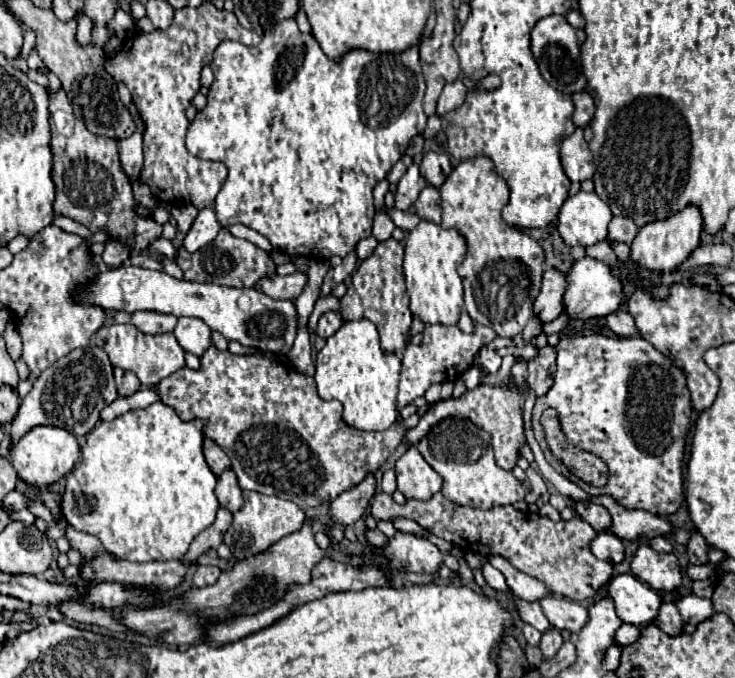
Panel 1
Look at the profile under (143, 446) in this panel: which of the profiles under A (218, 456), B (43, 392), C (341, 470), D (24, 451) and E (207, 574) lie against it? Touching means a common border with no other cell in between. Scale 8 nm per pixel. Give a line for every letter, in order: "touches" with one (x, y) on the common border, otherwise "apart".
A: touches (205, 458)
B: touches (94, 427)
C: touches (181, 419)
D: touches (76, 462)
E: apart

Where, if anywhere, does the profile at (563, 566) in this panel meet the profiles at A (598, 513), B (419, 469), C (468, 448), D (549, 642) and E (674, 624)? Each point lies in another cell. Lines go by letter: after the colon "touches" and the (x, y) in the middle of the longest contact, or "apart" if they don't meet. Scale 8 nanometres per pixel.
A: touches (586, 523)
B: touches (422, 499)
C: touches (470, 505)
D: apart
E: apart

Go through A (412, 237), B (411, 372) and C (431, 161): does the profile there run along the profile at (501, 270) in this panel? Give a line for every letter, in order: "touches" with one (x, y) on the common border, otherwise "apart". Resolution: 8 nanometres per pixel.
A: touches (462, 261)
B: touches (487, 325)
C: touches (447, 176)

